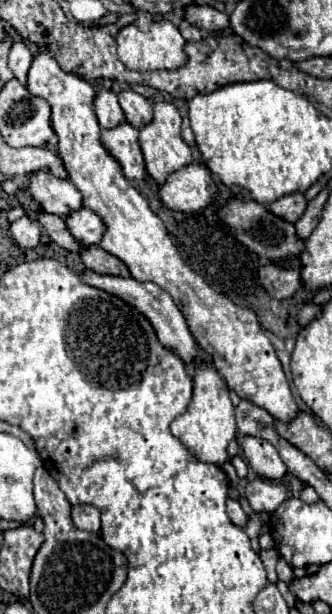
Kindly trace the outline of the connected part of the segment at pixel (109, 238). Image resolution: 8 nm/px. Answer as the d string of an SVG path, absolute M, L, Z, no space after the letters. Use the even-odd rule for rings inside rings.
M40 49L40 55L32 61L26 87L32 95L46 99L52 107L52 129L58 137L58 155L68 171L68 181L72 181L72 185L82 193L84 207L94 211L106 227L100 247L118 257L136 281L152 281L174 299L176 307L188 321L194 339L212 355L214 367L240 399L248 399L250 403L266 409L278 421L290 423L298 415L298 405L256 313L252 309L238 307L228 297L216 293L182 261L162 219L150 211L146 199L130 185L116 159L102 147L100 125L92 107L96 95L92 85L78 75L62 71L52 53L48 49ZM244 381L254 381L258 391L254 395L246 395L242 391Z

